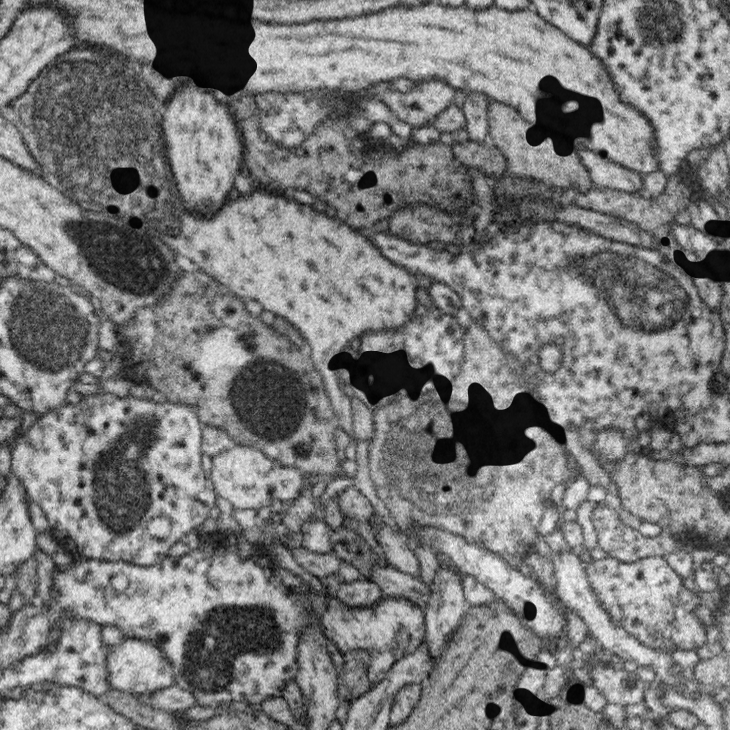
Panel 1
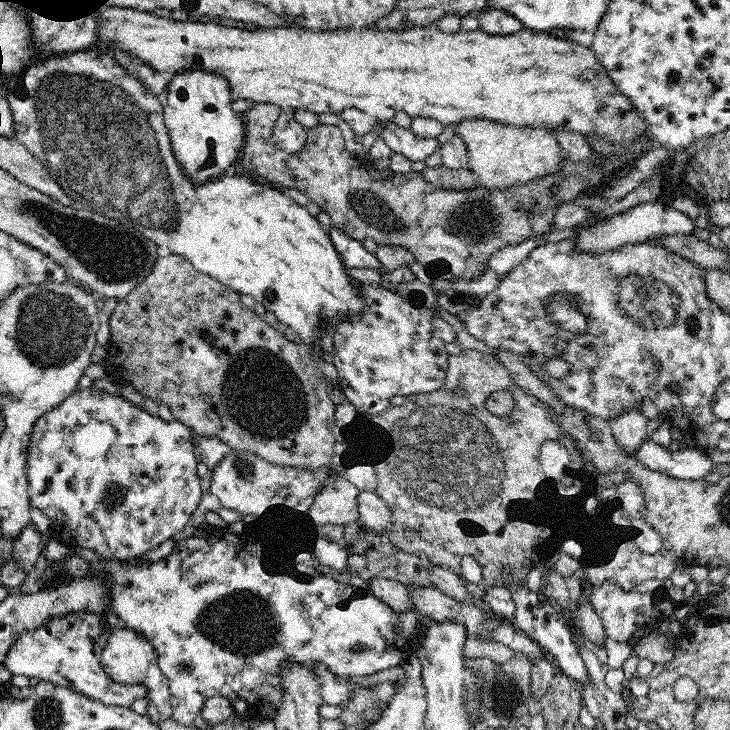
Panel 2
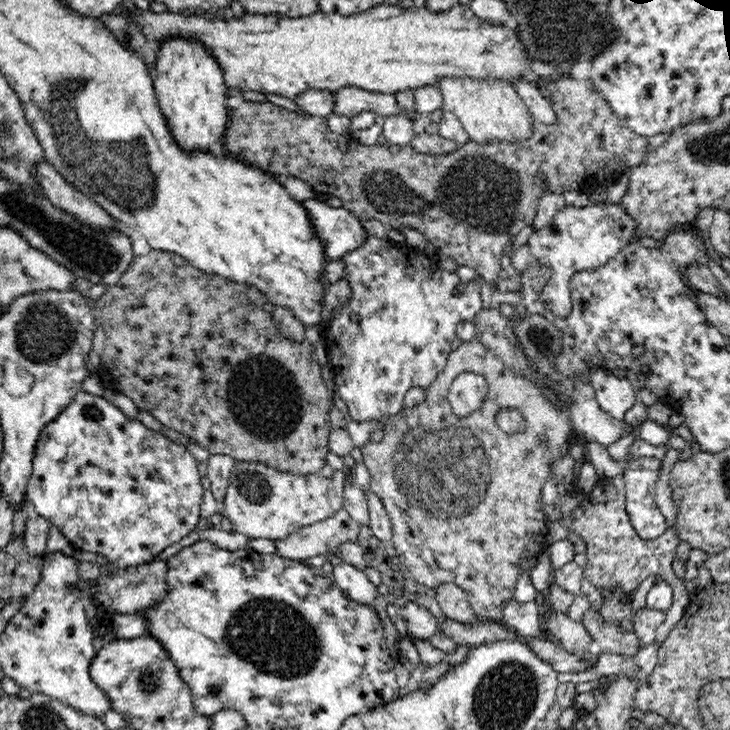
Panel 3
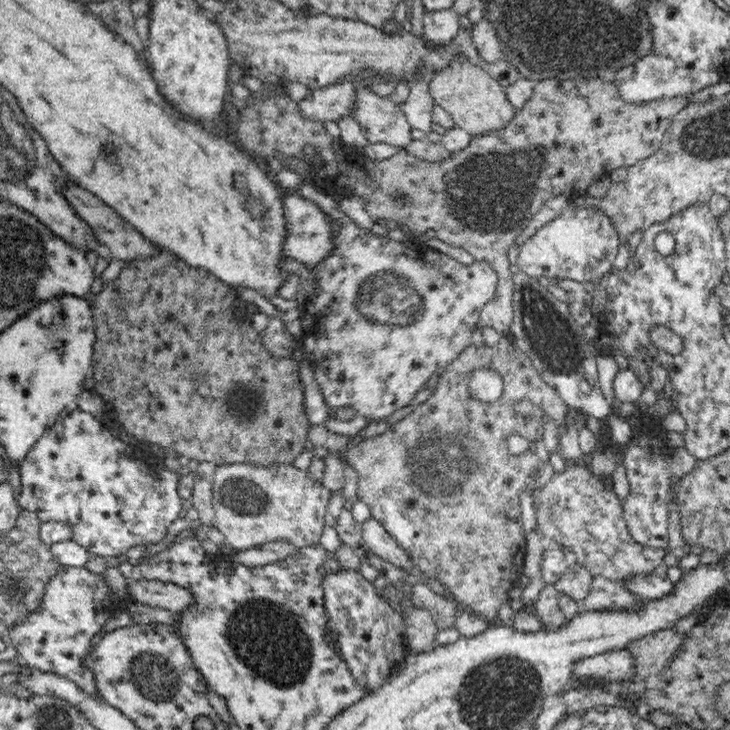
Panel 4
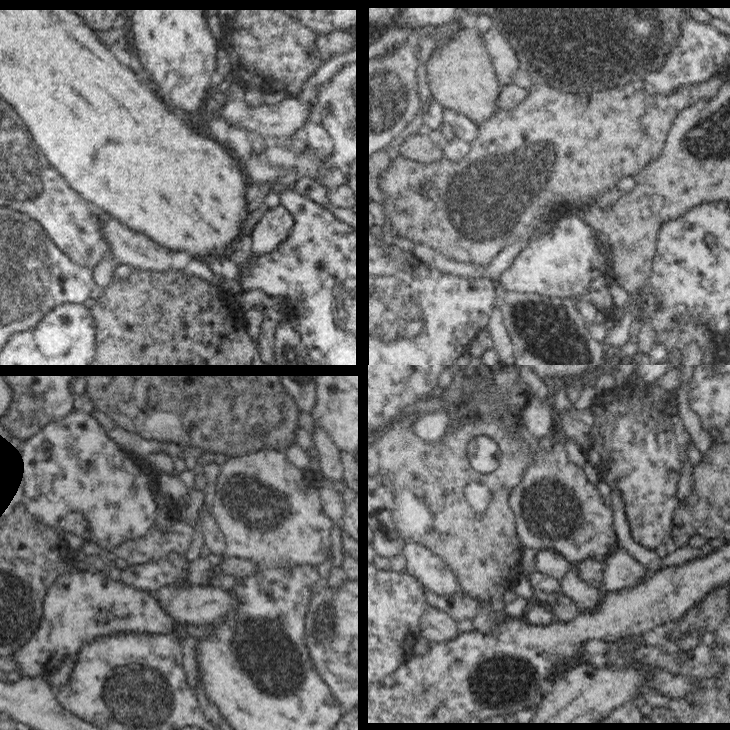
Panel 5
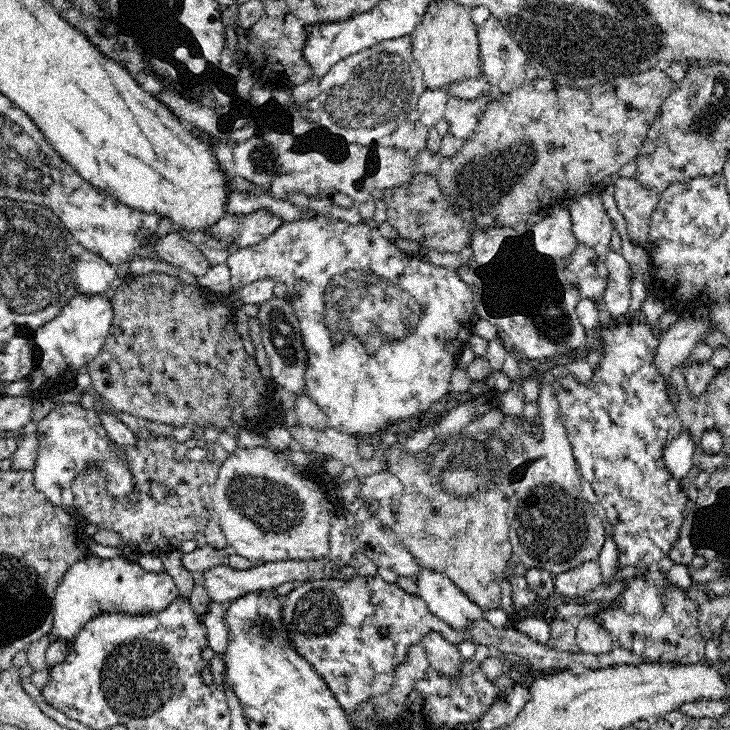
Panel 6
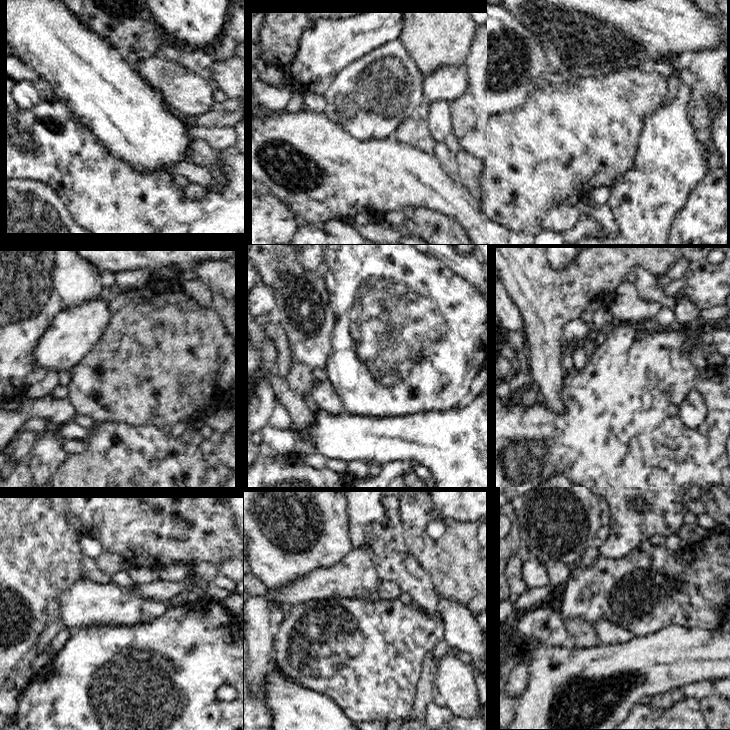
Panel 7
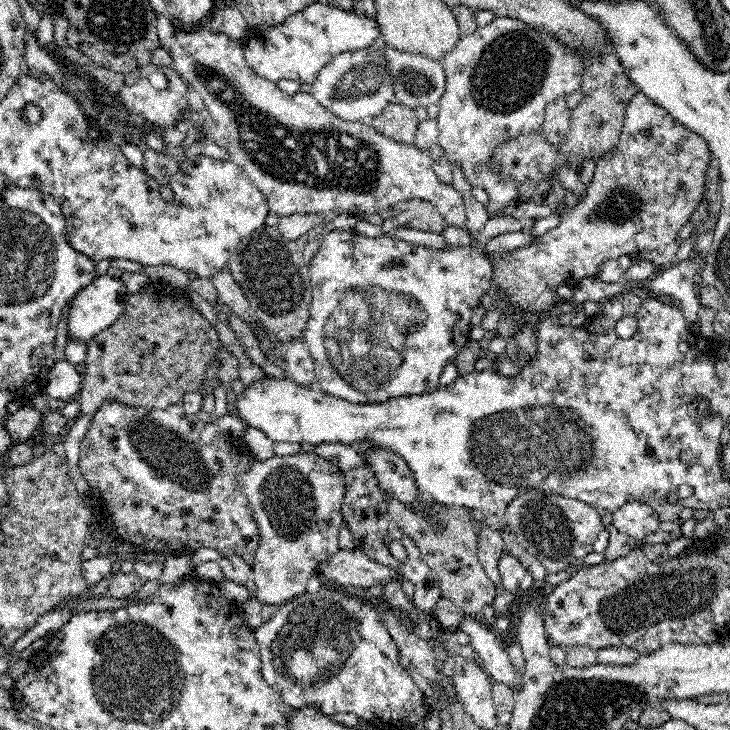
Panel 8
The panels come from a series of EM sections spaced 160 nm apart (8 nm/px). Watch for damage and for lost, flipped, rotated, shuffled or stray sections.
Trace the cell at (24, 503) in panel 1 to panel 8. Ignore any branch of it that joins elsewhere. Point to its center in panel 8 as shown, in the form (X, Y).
(102, 303)

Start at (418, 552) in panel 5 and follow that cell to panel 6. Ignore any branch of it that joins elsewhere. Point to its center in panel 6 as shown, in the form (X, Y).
(440, 595)

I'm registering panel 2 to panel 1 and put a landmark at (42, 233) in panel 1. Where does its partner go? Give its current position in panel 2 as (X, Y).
(44, 234)

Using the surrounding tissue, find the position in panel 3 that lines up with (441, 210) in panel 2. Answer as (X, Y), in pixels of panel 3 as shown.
(449, 180)

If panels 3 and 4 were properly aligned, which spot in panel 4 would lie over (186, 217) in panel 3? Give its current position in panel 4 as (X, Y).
(187, 221)

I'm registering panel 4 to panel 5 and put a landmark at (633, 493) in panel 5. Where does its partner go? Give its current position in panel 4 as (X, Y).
(634, 501)

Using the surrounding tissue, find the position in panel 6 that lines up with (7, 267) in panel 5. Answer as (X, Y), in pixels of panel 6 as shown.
(22, 259)

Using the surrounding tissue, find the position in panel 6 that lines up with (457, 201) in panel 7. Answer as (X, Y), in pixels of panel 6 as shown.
(437, 188)

